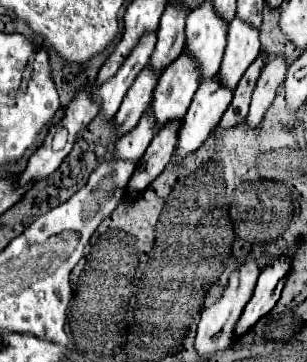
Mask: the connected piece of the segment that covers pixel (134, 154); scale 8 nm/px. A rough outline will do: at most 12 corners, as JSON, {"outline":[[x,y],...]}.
{"outline":[[149,111],[117,141],[113,159],[137,163],[153,135]]}

